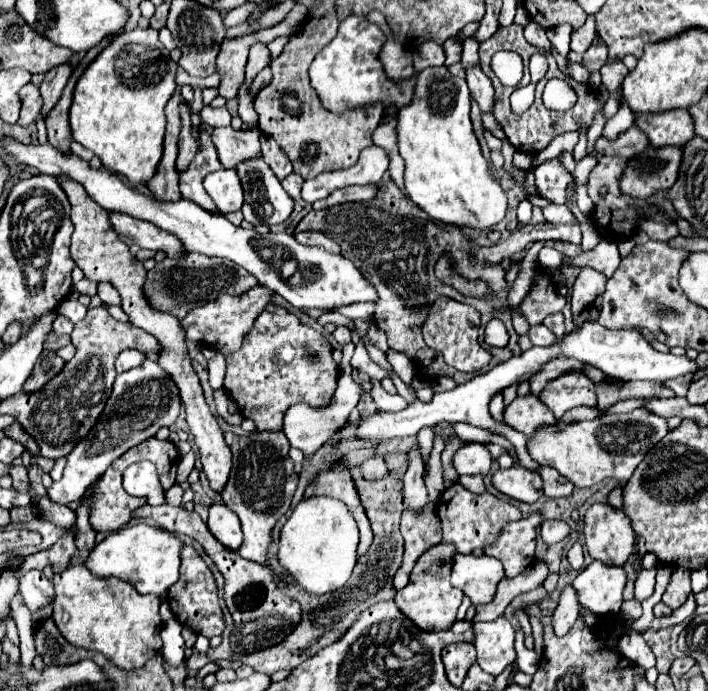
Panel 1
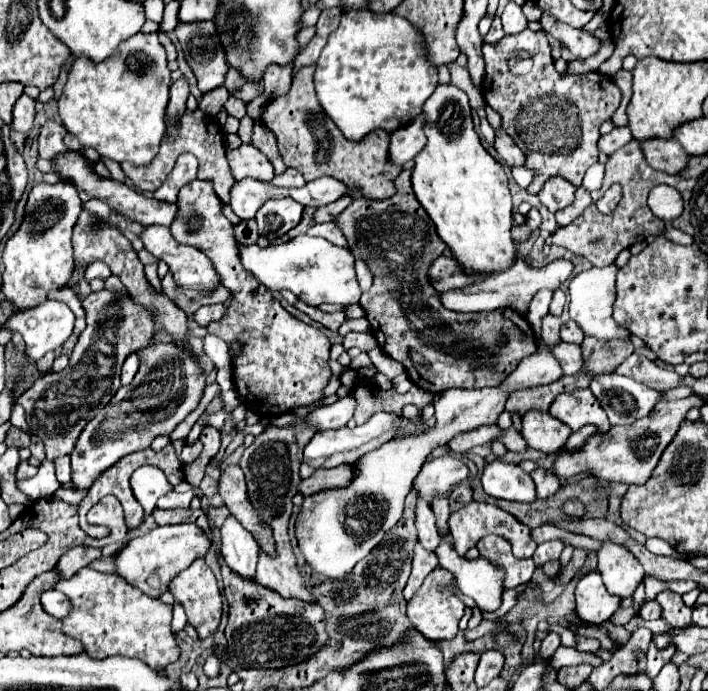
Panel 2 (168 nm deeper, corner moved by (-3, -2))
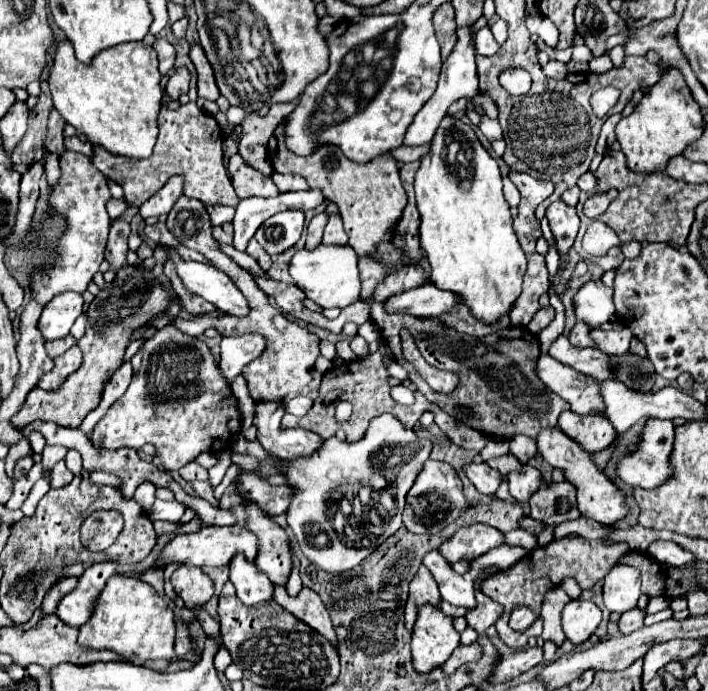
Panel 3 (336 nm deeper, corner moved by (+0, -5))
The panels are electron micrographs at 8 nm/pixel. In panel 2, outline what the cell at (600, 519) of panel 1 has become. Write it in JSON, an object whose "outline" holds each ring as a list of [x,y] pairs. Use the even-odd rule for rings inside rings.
{"outline":[[[613,542],[603,544],[603,548],[597,552],[597,558],[605,588],[619,598],[633,596],[645,576],[639,560],[625,546]]]}

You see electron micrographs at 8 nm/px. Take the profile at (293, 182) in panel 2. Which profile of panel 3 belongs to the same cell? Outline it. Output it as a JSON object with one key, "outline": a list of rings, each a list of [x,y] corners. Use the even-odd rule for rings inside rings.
{"outline":[[[274,173],[272,181],[276,183],[276,187],[284,193],[284,191],[302,191],[308,189],[308,183],[304,181],[304,177],[300,175],[282,175],[282,173]]]}

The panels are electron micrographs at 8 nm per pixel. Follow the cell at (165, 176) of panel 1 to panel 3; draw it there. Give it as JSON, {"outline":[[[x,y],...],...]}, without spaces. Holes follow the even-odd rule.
{"outline":[[[180,67],[180,69],[176,69],[176,73],[168,79],[168,83],[166,83],[166,93],[168,93],[168,97],[172,99],[172,101],[178,101],[178,97],[182,95],[182,93],[188,93],[188,83],[190,83],[190,73],[188,73],[188,69],[184,69],[184,67]]]}

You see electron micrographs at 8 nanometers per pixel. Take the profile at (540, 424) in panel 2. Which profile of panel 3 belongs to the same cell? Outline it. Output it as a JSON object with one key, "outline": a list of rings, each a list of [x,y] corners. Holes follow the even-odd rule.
{"outline":[[[544,429],[544,433],[540,433],[540,437],[536,437],[536,445],[538,445],[538,453],[544,457],[544,461],[548,461],[552,467],[562,467],[566,471],[566,479],[572,485],[576,485],[578,509],[582,515],[586,515],[598,523],[612,525],[614,521],[622,519],[628,513],[624,495],[608,481],[608,477],[604,477],[604,473],[600,469],[596,469],[592,457],[576,441],[572,441],[566,433],[562,433],[560,429]]]}

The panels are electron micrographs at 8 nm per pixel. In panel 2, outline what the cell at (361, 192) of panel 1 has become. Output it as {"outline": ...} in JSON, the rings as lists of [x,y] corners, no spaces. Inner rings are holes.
{"outline":[[[343,196],[343,198],[339,198],[337,202],[331,202],[331,204],[327,204],[327,206],[321,206],[321,208],[315,210],[313,220],[315,220],[315,222],[331,222],[331,220],[335,220],[351,202],[353,202],[351,196]]]}

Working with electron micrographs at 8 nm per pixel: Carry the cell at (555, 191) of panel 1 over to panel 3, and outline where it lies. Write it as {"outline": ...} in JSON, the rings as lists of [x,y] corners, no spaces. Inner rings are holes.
{"outline":[[[562,199],[554,201],[548,209],[546,209],[546,217],[550,221],[550,229],[556,237],[558,243],[558,251],[560,257],[566,257],[566,251],[572,247],[578,227],[580,227],[580,219],[576,215],[576,209],[566,205]]]}

